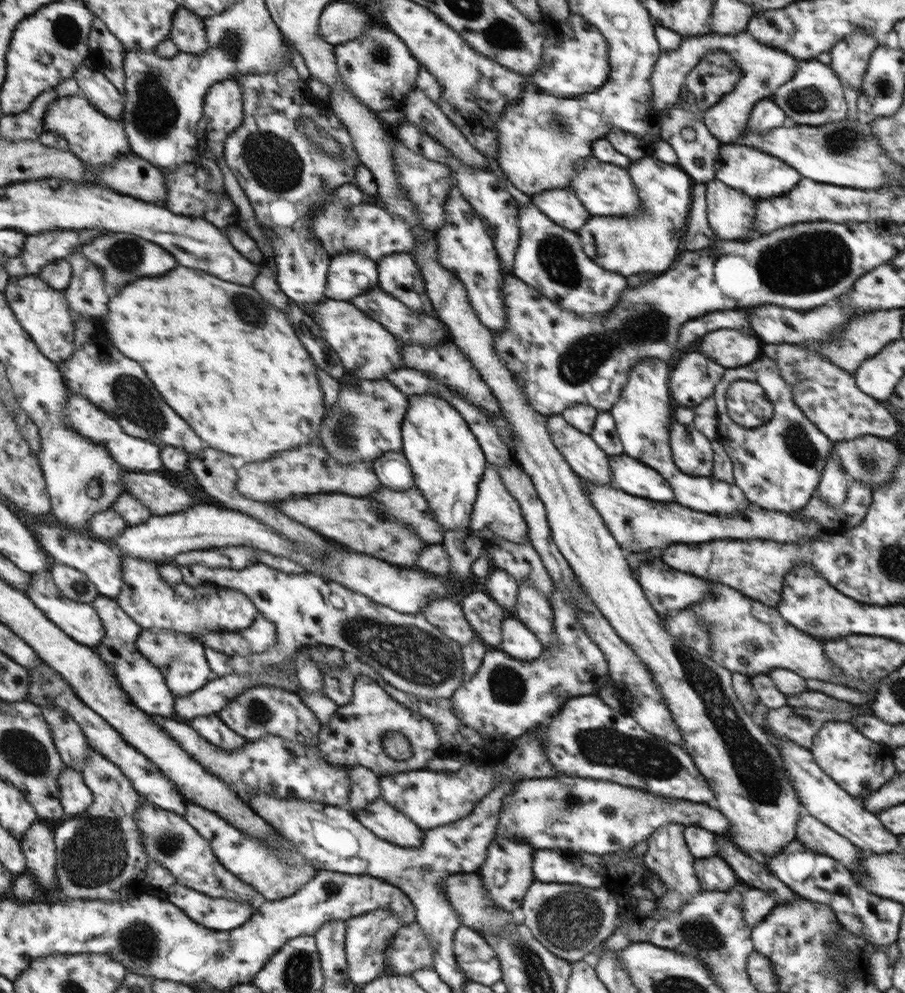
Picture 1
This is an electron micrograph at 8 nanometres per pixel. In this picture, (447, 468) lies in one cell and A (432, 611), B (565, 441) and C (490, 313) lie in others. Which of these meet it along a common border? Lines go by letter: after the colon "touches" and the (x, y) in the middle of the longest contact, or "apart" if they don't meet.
A: apart
B: apart
C: apart

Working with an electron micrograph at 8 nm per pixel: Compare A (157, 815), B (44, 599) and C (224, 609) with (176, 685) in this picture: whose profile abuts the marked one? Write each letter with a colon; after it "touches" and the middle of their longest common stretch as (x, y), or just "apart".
A: apart
B: apart
C: touches (176, 631)

